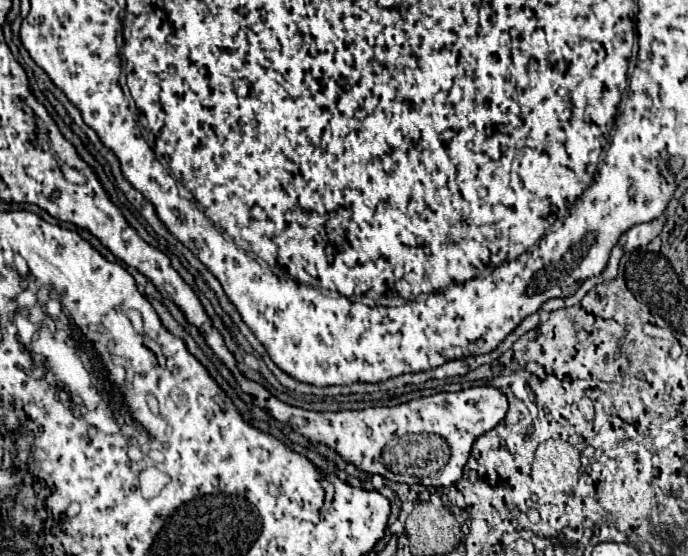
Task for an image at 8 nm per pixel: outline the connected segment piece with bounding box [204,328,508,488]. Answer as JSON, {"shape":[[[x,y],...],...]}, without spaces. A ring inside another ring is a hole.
{"shape":[[[208,328],[208,336],[204,336],[204,338],[206,338],[206,344],[212,348],[212,352],[218,356],[218,360],[234,374],[240,388],[246,394],[254,396],[256,406],[266,410],[274,420],[292,426],[298,434],[302,434],[306,440],[310,440],[310,444],[326,444],[328,448],[336,450],[346,462],[354,464],[356,468],[360,468],[368,474],[380,474],[384,478],[388,478],[388,470],[384,468],[384,462],[382,462],[384,446],[390,440],[400,438],[408,432],[430,432],[430,434],[444,436],[444,440],[448,440],[448,448],[450,448],[450,460],[444,466],[444,472],[440,472],[440,476],[436,476],[436,480],[432,480],[432,486],[440,488],[440,486],[454,484],[456,480],[462,478],[462,470],[470,456],[474,440],[478,436],[482,436],[484,432],[492,430],[506,416],[506,410],[508,410],[508,400],[498,388],[480,386],[480,388],[468,388],[468,390],[460,390],[460,392],[440,392],[440,394],[434,394],[428,398],[418,398],[418,400],[412,400],[412,402],[406,402],[406,404],[400,404],[394,408],[310,412],[310,410],[302,410],[302,408],[284,404],[278,398],[274,398],[260,384],[246,380],[240,374],[240,370],[236,368],[236,360],[224,346],[222,336],[216,332],[216,328]]]}

